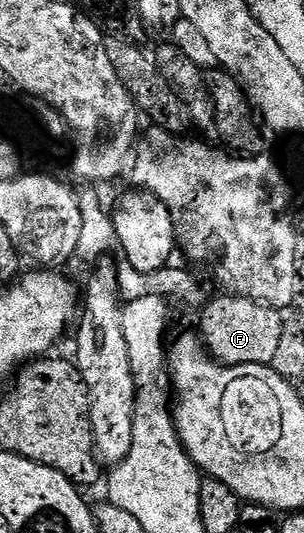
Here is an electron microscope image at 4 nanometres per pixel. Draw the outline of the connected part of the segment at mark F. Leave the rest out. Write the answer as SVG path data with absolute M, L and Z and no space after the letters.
M219 294L219 297L216 295L211 298L198 316L198 335L204 349L212 360L229 368L255 366L251 364L270 366L277 346L281 346L281 334L285 331L285 324L279 321L280 313L276 309L230 294Z

